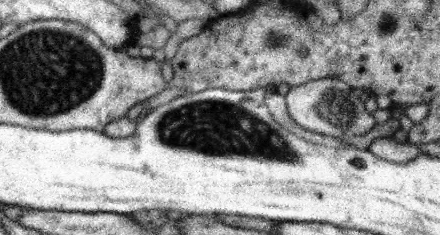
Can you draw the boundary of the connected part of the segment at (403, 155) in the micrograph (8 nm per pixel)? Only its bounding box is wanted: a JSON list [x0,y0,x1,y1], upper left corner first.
[367,137,424,163]

